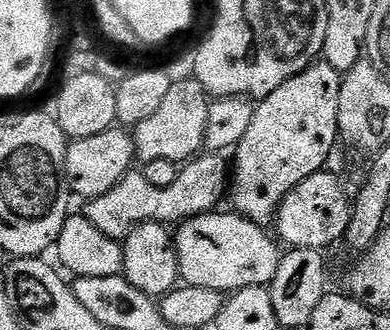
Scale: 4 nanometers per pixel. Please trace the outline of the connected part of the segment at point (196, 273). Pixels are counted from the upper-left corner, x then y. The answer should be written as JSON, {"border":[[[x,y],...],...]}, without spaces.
{"border":[[[214,211],[204,213],[180,222],[175,229],[175,244],[177,246],[177,262],[181,272],[180,280],[195,287],[211,287],[223,294],[230,294],[235,289],[251,287],[252,285],[268,286],[275,279],[276,271],[282,257],[282,250],[277,250],[278,242],[272,236],[268,237],[266,230],[254,221],[249,221],[239,213],[232,211]]]}

